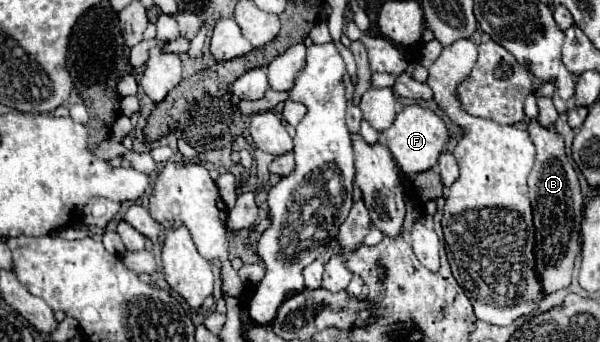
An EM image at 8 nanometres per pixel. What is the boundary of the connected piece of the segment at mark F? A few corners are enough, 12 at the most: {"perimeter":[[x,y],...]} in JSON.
{"perimeter":[[405,106],[383,132],[405,174],[437,166],[449,130]]}

